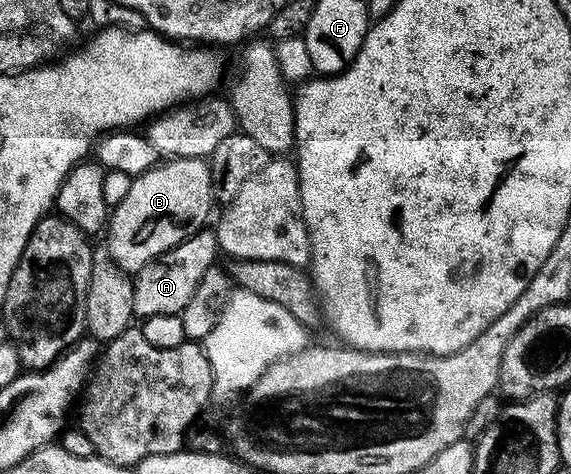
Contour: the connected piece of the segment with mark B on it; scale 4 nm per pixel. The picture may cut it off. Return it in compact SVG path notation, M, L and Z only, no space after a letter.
M163 159L155 168L150 168L143 176L133 177L124 202L113 205L108 221L110 238L106 240L111 258L118 263L123 271L129 274L137 274L150 263L161 261L166 252L185 242L190 236L194 236L205 229L208 224L206 219L210 216L210 207L215 207L215 204L212 174L210 173L209 163L205 159Z

